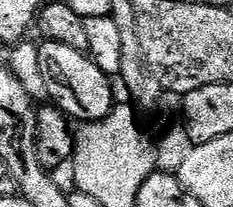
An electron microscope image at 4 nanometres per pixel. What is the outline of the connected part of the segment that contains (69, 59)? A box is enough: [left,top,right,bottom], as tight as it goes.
[39,41,114,123]

